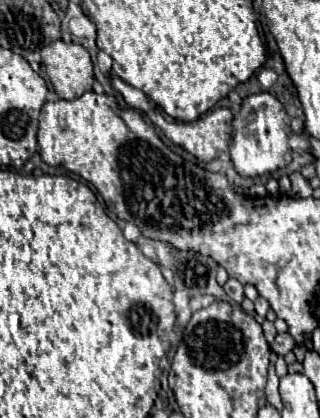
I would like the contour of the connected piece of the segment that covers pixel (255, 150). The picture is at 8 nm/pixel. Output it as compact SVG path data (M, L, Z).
M256 93L242 101L238 115L232 123L232 143L230 143L230 157L234 169L242 177L258 177L266 173L274 173L286 167L292 161L292 151L288 145L288 125L286 125L286 111L282 103L270 93Z

